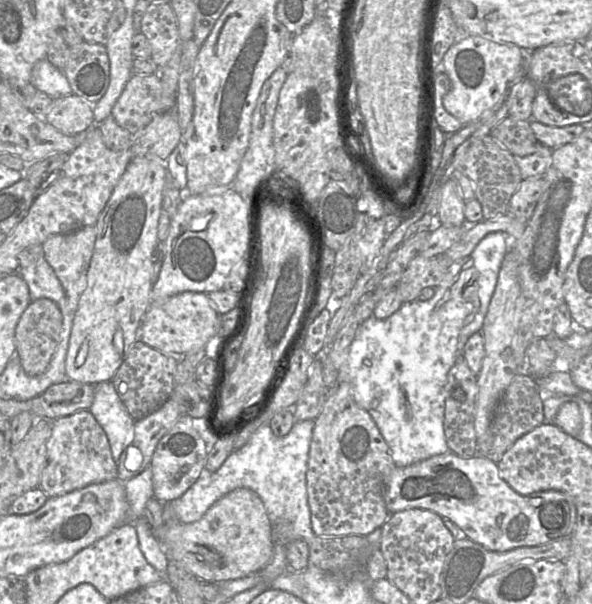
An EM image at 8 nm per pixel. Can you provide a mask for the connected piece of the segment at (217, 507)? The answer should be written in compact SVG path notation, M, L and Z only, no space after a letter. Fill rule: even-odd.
M237 488L214 503L202 518L190 524L163 524L154 535L168 554L196 578L221 583L263 570L273 557L272 525L260 497L247 488Z

